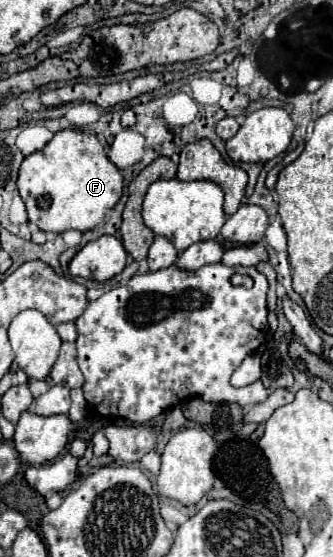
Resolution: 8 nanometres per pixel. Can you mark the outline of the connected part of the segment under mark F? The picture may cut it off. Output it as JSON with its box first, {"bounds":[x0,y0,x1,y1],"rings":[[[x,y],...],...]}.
{"bounds":[17,128,123,234],"rings":[[[69,128],[69,130],[59,130],[43,150],[29,154],[21,162],[17,190],[27,206],[29,222],[35,224],[39,230],[61,234],[73,228],[79,232],[87,232],[95,228],[105,218],[107,210],[111,210],[119,202],[123,194],[123,176],[119,168],[109,162],[103,144],[97,140],[93,132],[81,132]]]}

